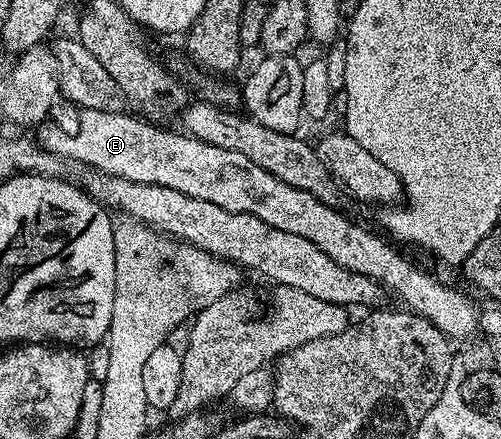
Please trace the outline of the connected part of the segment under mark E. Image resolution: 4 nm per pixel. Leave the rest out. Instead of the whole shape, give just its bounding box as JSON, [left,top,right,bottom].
[38,109,480,340]

